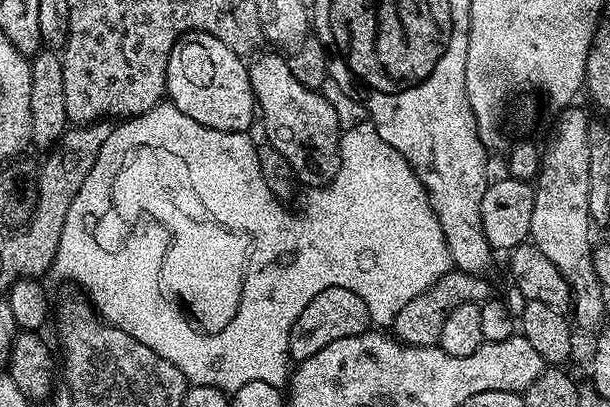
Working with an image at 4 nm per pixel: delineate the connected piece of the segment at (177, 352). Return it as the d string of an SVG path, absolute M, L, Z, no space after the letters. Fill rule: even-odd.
M161 103L161 104L158 104L158 105L156 105L156 106L154 106L154 107L153 107L153 109L151 109L151 110L150 110L150 111L146 111L146 112L145 112L145 113L143 113L143 114L142 114L142 115L138 115L138 116L137 116L137 117L130 117L130 118L127 118L127 119L124 119L124 120L121 120L121 121L120 121L120 122L119 122L119 124L117 124L117 125L116 125L116 126L115 126L115 127L113 127L113 128L112 128L112 130L111 130L111 131L110 131L110 139L106 139L106 143L102 143L102 151L98 151L98 159L97 159L97 160L96 160L96 162L95 162L95 163L94 163L94 166L92 166L92 168L91 168L91 169L90 169L90 174L88 174L88 175L86 175L86 180L85 180L85 182L84 182L84 183L82 183L82 188L81 188L81 190L80 190L80 191L78 191L78 195L76 195L76 196L75 196L75 199L74 199L74 203L72 203L72 204L71 204L71 207L70 207L70 211L68 211L68 212L67 212L67 215L66 215L66 221L65 221L65 223L64 223L64 224L63 224L63 229L62 229L62 236L61 236L61 238L60 238L60 239L59 239L59 243L58 243L58 251L56 251L56 252L55 252L55 260L54 260L54 261L53 261L53 263L52 263L52 268L51 268L51 270L50 270L50 271L51 271L51 274L52 274L52 275L54 275L54 274L55 274L55 275L56 275L56 276L58 276L58 277L62 277L62 278L64 278L64 279L72 279L72 280L74 280L74 281L76 281L76 282L78 282L78 283L80 283L80 284L81 284L81 285L82 285L82 286L83 286L83 287L84 287L84 288L85 288L85 289L86 289L86 290L87 290L87 291L88 291L88 293L87 293L87 292L86 292L86 295L87 295L87 298L88 298L88 299L89 299L89 300L90 300L90 301L92 301L92 303L93 303L93 306L94 306L94 307L95 307L95 309L96 309L96 311L97 311L97 312L98 312L98 313L99 313L99 314L100 314L100 316L101 316L101 317L103 317L103 319L104 319L104 320L105 320L105 321L107 321L107 322L108 322L108 323L109 323L109 324L111 324L111 325L114 325L114 326L117 326L117 327L119 327L119 329L120 329L120 330L122 330L122 331L126 331L126 333L127 333L127 334L128 334L128 335L130 335L130 336L131 336L131 337L132 337L132 338L134 338L134 339L138 339L138 341L139 341L139 342L140 342L140 343L142 343L142 344L143 344L143 345L144 345L144 346L146 346L146 347L150 347L150 349L151 349L151 350L154 350L154 352L155 352L155 353L156 353L156 354L158 354L158 355L159 355L159 356L160 356L160 357L162 357L162 358L166 358L166 359L167 359L167 361L169 361L169 362L170 362L170 363L174 363L174 367L178 367L178 369L179 369L179 370L180 370L180 371L182 371L182 373L183 373L183 375L184 375L184 377L185 377L185 378L187 378L187 380L188 380L188 382L189 382L189 384L193 384L193 385L202 385L202 386L214 386L214 387L218 387L218 388L219 388L219 389L223 389L223 390L225 390L225 391L235 391L235 390L238 390L238 389L241 389L241 388L242 388L242 387L246 387L246 383L270 383L270 384L271 384L271 385L274 385L274 386L277 386L277 387L284 387L284 386L287 386L287 384L288 384L288 382L289 382L289 380L290 380L290 358L289 358L289 355L288 355L288 348L289 348L289 347L290 347L290 327L294 327L294 319L298 319L298 315L302 315L302 307L306 307L306 303L310 303L310 299L314 299L314 295L318 295L318 291L326 291L326 287L346 287L346 291L354 291L354 295L358 295L358 299L362 299L362 300L363 300L363 301L364 301L364 302L365 302L365 303L366 303L366 307L367 307L367 308L368 308L368 310L369 310L369 311L370 311L370 315L371 315L371 316L372 316L372 325L373 325L373 326L376 326L376 327L388 327L388 326L391 326L391 324L392 324L392 320L394 320L394 319L395 319L395 317L396 317L396 316L397 316L397 315L398 315L398 311L402 311L402 307L406 307L406 303L410 303L410 299L415 299L415 298L416 298L416 296L417 296L417 295L422 295L422 291L426 291L426 290L427 290L427 289L428 289L428 288L429 288L429 287L430 287L430 286L431 286L431 285L432 285L432 284L433 284L433 283L435 283L435 282L436 282L436 281L437 281L437 279L438 279L438 278L440 278L440 277L441 277L441 275L443 275L443 274L444 274L444 273L447 273L447 272L449 272L449 270L451 270L451 269L452 269L452 268L453 268L453 264L452 264L452 256L451 256L451 255L450 255L450 251L449 251L449 250L448 250L448 248L447 248L447 247L446 247L446 239L445 239L445 238L444 238L444 236L443 236L443 235L442 235L442 227L441 227L441 226L440 226L440 224L439 224L439 223L438 223L438 215L434 215L434 211L433 211L433 210L432 210L432 208L431 208L431 207L430 207L430 199L429 199L429 198L428 198L428 196L427 196L427 195L426 195L426 191L425 191L425 190L424 190L424 188L423 188L423 187L422 187L422 183L421 183L421 182L420 182L420 180L419 180L419 179L418 179L418 175L414 175L414 171L413 171L413 170L412 170L412 168L411 168L411 167L410 167L410 163L406 163L406 159L402 159L402 155L398 155L398 151L394 151L394 147L390 147L390 143L386 143L386 139L382 139L382 135L378 135L378 131L377 131L377 130L376 130L376 128L374 128L374 126L373 126L373 125L372 125L372 122L371 122L371 120L366 120L366 121L365 121L365 122L364 122L364 123L361 123L361 124L359 124L359 125L358 125L358 127L355 127L355 128L351 128L351 129L349 129L349 130L346 130L346 131L344 131L344 132L341 132L341 134L340 134L340 170L339 170L339 171L338 171L338 175L337 175L337 176L336 176L336 177L335 177L335 179L333 179L333 181L332 181L332 183L331 183L331 184L330 184L330 185L321 185L321 186L319 186L319 187L312 187L312 188L309 188L309 189L308 189L308 190L307 190L307 193L308 193L308 198L306 198L306 199L305 199L305 201L304 201L304 210L302 210L302 211L301 211L301 213L291 213L291 211L290 211L290 210L288 210L288 209L287 209L287 207L288 207L288 205L287 205L287 204L285 204L285 202L284 202L284 201L283 201L283 200L280 200L280 199L278 199L278 198L276 198L276 197L275 197L275 195L274 195L274 194L272 194L272 193L271 193L271 191L270 191L270 189L269 189L269 187L266 187L266 179L265 179L265 178L263 178L263 177L262 177L262 170L261 170L261 168L260 168L260 166L259 166L259 161L258 161L258 155L257 155L257 154L256 154L256 151L257 151L257 146L258 146L258 145L257 145L257 142L256 142L256 141L254 141L254 142L252 142L252 141L251 141L251 139L250 139L250 138L251 138L251 136L249 136L249 134L248 134L248 133L231 133L231 132L230 132L230 131L218 131L218 130L217 130L217 129L211 129L211 128L210 128L210 127L202 127L202 123L197 123L197 121L195 121L195 119L190 119L190 115L186 115L186 114L185 114L185 113L183 113L183 112L182 112L182 111L178 111L178 107L177 107L177 106L176 106L176 105L174 105L174 104L171 104L171 103ZM130 152L132 152L132 155L131 155L131 157L130 157L130 159L129 159L129 160L128 160L128 161L127 161L127 162L126 162L126 163L125 163L125 164L124 164L124 165L123 165L123 167L122 167L122 169L121 169L121 170L120 170L120 171L119 171L119 173L118 173L118 175L117 175L117 177L116 177L116 161L120 161L120 160L122 160L122 159L123 159L123 157L124 157L124 156L126 156L126 155L127 155L127 153L130 153ZM91 213L104 213L104 218L102 218L102 219L101 219L101 220L100 220L100 221L99 221L99 222L98 222L98 223L97 223L97 224L96 224L96 225L95 225L95 226L94 226L94 227L93 227L93 229L92 229L92 233L91 233L91 231L90 231L90 230L89 230L89 229L88 229L88 228L87 228L87 227L86 227L86 225L85 225L85 223L84 223L84 221L86 221L86 220L88 220L88 219L89 219L89 217L90 217L90 215L91 215ZM150 227L156 227L156 229L160 229L160 231L164 231L164 235L166 235L166 243L164 243L164 253L162 253L162 257L160 257L160 265L156 265L156 253L152 253L152 249L148 249L148 245L144 245L144 249L140 249L140 241L132 241L132 239L130 239L130 237L142 237L142 235L148 235L148 229L150 229ZM172 309L174 309L174 311L176 311L176 313L178 313L178 315L180 315L180 317L182 317L182 319L184 319L184 321L190 321L190 323L200 323L200 327L202 327L202 329L204 329L204 333L206 333L206 335L208 335L208 337L196 337L196 333L172 333L172 337L168 337L168 329L172 329L172 325L168 325L168 321L176 321L176 317L168 317L168 313L172 313Z

